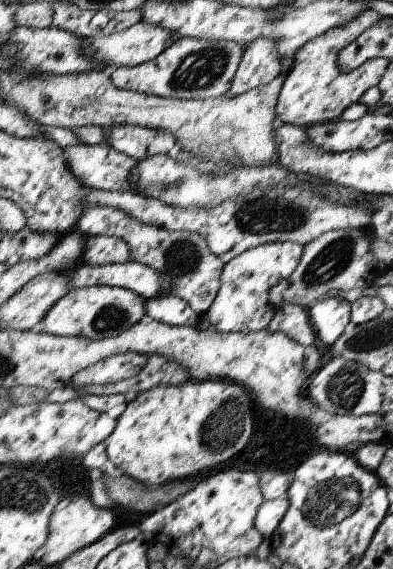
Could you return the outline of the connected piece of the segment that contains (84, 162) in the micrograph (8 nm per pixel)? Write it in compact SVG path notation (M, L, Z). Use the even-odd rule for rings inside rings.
M77 144L62 150L69 171L84 186L98 190L134 192L128 183L128 175L136 165L136 159L103 144Z

